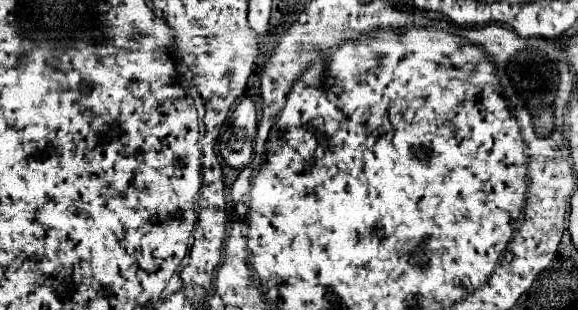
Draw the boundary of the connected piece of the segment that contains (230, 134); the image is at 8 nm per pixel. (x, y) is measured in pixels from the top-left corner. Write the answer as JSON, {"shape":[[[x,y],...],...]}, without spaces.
{"shape":[[[244,96],[242,102],[232,112],[230,126],[222,134],[220,142],[220,154],[228,166],[242,168],[250,164],[256,130],[258,130],[258,118],[254,100],[250,96]]]}

